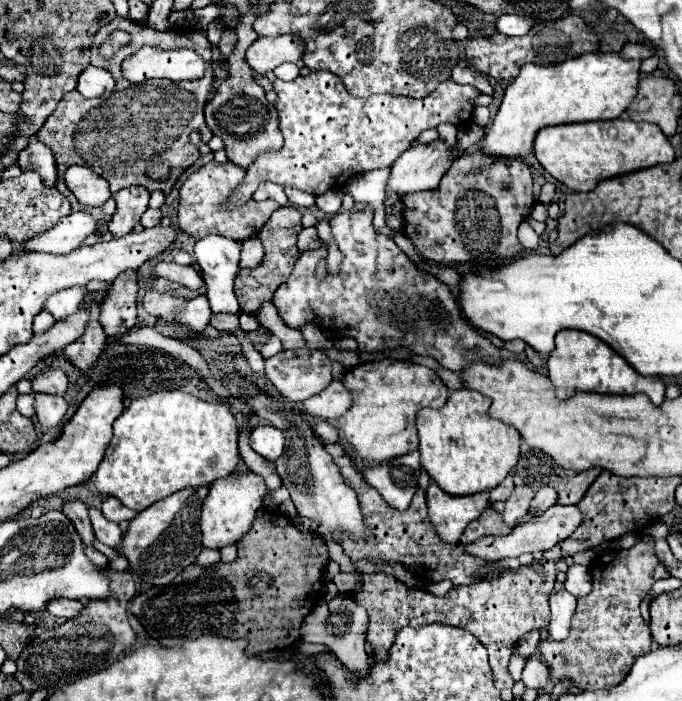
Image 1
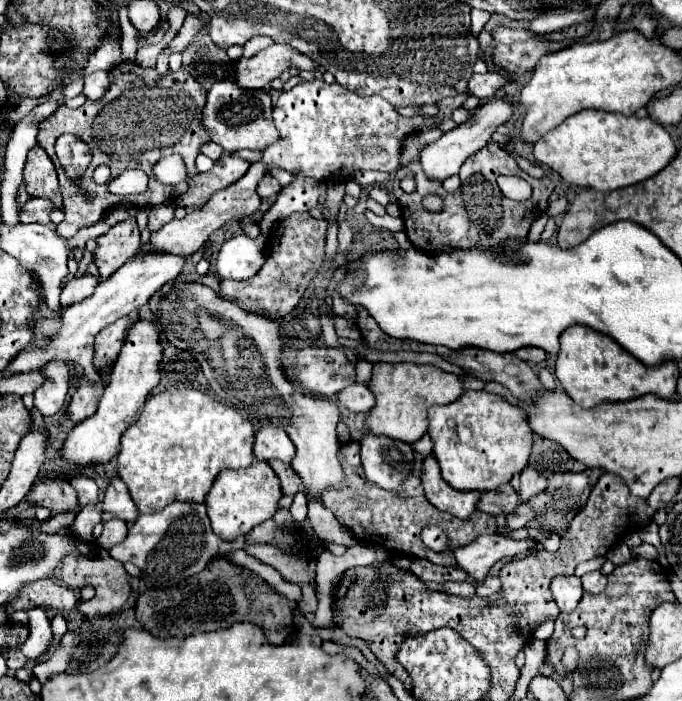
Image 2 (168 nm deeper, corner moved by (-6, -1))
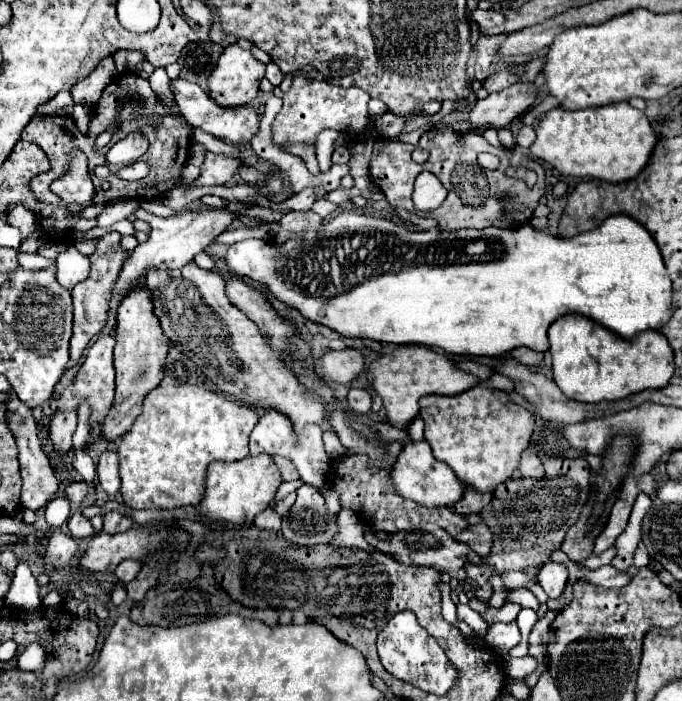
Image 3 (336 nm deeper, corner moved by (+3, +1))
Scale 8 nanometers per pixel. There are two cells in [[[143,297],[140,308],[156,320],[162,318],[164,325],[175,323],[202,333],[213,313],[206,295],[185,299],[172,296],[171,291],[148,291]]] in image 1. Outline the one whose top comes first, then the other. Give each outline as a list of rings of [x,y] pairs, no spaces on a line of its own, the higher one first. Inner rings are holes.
[[[148,291],[142,298],[140,308],[154,319],[162,318],[163,324],[175,323],[173,313],[175,309],[181,309],[185,306],[187,299],[171,295],[171,291],[163,293],[157,291]]]
[[[198,295],[195,298],[187,299],[185,306],[181,309],[175,309],[173,319],[177,325],[202,333],[209,325],[212,313],[207,296]]]

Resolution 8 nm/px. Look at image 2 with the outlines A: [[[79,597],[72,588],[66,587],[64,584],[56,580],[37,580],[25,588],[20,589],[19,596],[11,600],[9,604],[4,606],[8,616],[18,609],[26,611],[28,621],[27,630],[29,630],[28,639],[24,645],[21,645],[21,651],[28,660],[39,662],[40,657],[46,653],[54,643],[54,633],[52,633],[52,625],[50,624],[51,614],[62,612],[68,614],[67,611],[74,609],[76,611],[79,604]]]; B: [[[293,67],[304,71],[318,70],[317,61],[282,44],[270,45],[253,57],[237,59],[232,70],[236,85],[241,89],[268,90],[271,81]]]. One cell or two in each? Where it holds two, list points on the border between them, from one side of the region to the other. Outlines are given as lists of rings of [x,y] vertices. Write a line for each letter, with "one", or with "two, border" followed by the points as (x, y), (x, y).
A: two, border (25, 610), (33, 607), (42, 607), (50, 614)
B: one

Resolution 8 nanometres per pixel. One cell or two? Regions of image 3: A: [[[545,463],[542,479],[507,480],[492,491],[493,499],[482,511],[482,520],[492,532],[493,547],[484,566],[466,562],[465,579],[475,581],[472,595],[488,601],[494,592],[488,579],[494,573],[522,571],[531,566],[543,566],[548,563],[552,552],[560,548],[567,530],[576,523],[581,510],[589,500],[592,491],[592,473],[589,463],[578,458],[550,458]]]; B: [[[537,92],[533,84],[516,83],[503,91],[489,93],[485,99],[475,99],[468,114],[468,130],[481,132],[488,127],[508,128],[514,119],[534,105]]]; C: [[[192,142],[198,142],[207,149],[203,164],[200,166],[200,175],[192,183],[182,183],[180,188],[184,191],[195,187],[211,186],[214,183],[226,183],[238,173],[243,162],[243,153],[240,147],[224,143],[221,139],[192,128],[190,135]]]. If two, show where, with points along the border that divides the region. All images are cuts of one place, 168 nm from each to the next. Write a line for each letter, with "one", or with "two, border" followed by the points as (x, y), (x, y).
A: one
B: one
C: two, border (207, 152), (222, 153), (227, 156), (236, 157), (241, 162)

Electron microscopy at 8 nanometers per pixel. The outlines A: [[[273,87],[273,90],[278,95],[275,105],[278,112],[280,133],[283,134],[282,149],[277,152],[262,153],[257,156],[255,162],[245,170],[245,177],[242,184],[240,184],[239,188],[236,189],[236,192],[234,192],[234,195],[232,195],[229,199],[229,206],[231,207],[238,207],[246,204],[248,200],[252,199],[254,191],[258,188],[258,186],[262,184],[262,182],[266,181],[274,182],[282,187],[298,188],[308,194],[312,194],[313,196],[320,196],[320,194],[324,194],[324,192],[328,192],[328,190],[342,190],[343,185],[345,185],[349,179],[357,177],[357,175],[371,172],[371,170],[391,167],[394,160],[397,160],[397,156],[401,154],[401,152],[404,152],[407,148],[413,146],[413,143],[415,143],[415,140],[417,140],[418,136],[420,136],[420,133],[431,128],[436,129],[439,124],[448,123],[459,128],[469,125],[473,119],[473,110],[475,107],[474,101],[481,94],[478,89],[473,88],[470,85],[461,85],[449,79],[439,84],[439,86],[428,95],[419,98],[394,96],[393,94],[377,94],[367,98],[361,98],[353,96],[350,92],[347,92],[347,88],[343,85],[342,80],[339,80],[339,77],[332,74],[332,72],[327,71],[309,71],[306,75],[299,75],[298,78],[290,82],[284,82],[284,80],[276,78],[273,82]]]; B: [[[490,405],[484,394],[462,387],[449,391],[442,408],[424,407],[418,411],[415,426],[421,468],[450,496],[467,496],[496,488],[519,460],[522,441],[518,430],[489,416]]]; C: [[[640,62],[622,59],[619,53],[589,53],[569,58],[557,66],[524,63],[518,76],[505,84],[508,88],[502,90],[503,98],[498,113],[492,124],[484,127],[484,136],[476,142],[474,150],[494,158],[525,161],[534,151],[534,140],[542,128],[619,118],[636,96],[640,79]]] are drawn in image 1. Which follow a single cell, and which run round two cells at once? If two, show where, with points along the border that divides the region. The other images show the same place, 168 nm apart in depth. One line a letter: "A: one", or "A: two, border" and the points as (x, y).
A: one
B: one
C: one

